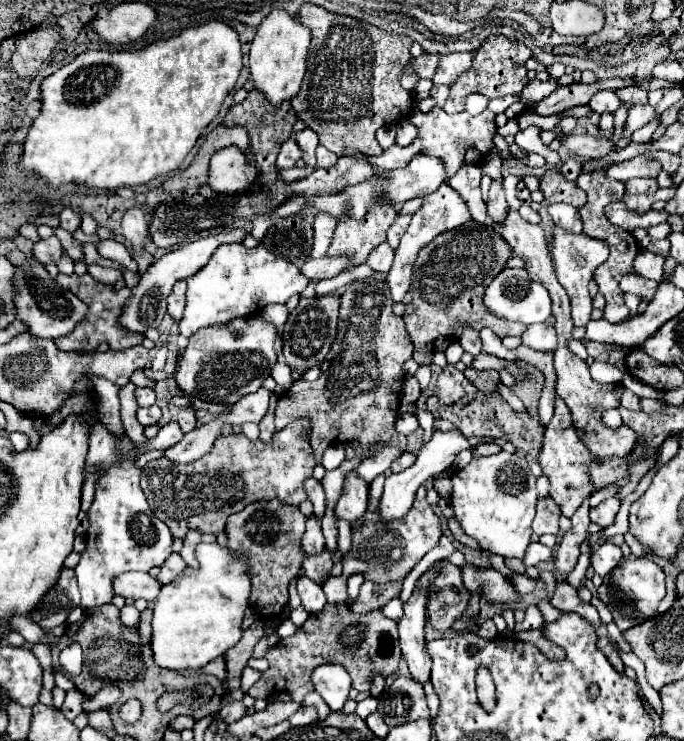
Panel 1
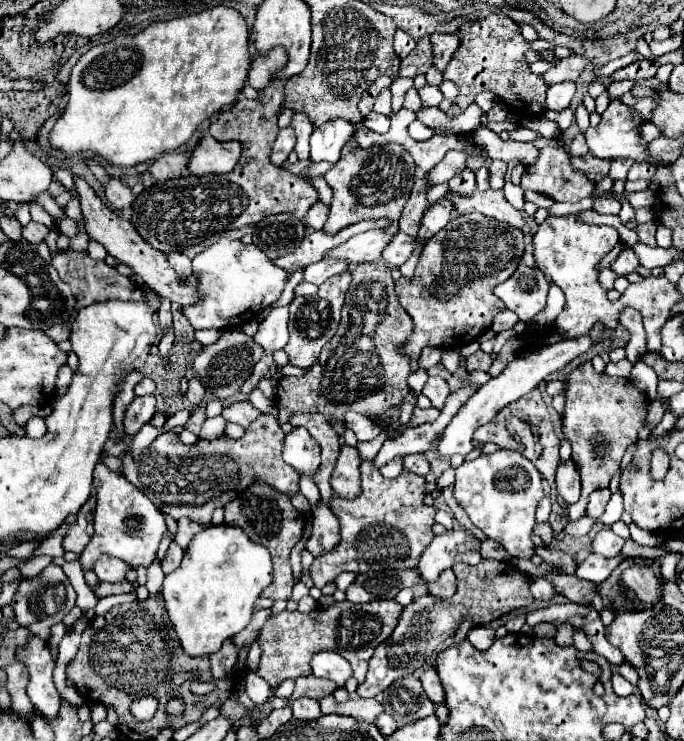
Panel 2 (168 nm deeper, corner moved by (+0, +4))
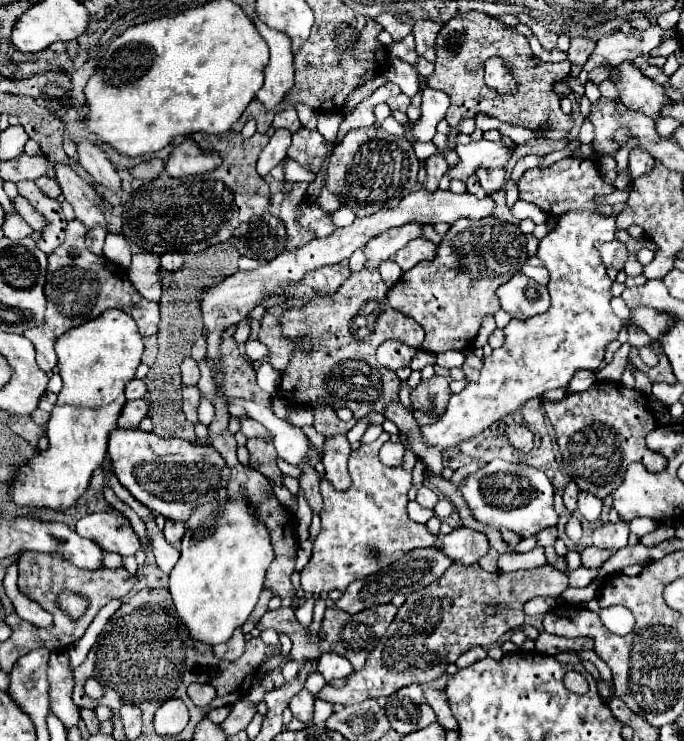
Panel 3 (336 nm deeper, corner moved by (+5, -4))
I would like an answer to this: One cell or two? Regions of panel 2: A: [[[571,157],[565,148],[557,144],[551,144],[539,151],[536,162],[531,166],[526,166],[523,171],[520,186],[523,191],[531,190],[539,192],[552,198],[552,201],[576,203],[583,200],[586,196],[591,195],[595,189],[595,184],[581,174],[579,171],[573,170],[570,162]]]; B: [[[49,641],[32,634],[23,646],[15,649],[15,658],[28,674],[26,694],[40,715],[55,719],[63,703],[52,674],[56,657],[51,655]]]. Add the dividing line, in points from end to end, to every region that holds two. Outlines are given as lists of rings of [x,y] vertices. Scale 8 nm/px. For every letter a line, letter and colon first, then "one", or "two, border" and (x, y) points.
A: one
B: one

